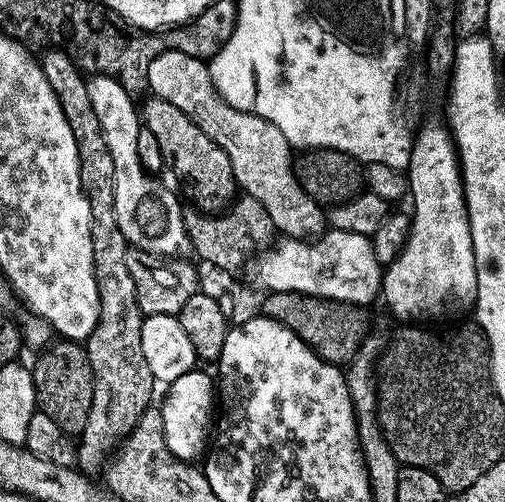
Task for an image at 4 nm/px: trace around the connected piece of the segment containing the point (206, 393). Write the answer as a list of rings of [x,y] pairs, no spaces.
[[[190,369],[188,373],[181,375],[181,379],[170,382],[166,386],[167,398],[161,402],[165,443],[167,450],[177,461],[198,462],[209,445],[209,434],[213,429],[213,410],[217,405],[217,385],[212,374],[210,377],[209,374],[202,373],[201,369]]]

